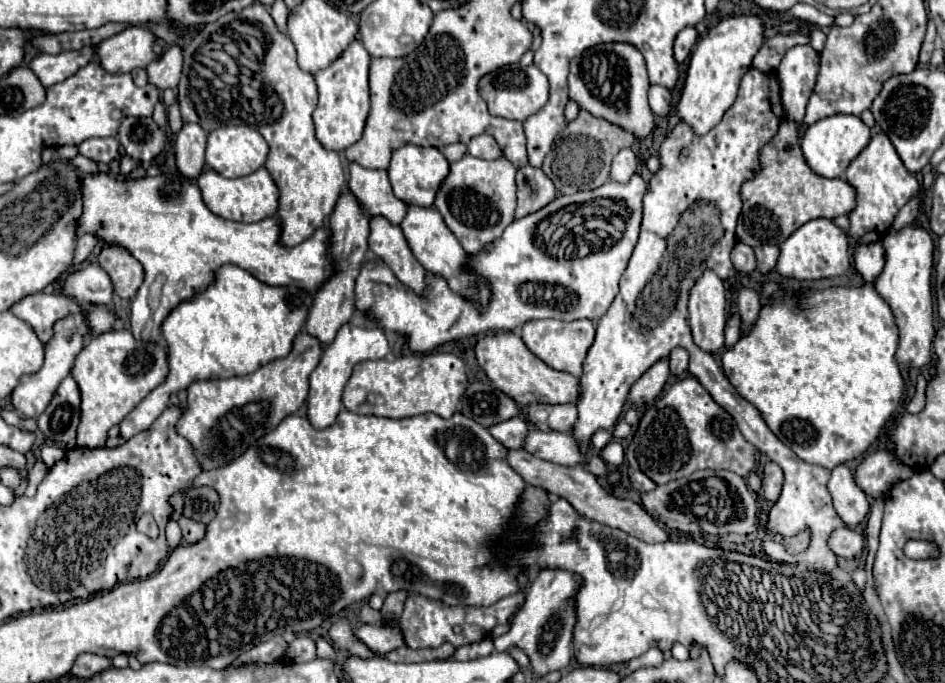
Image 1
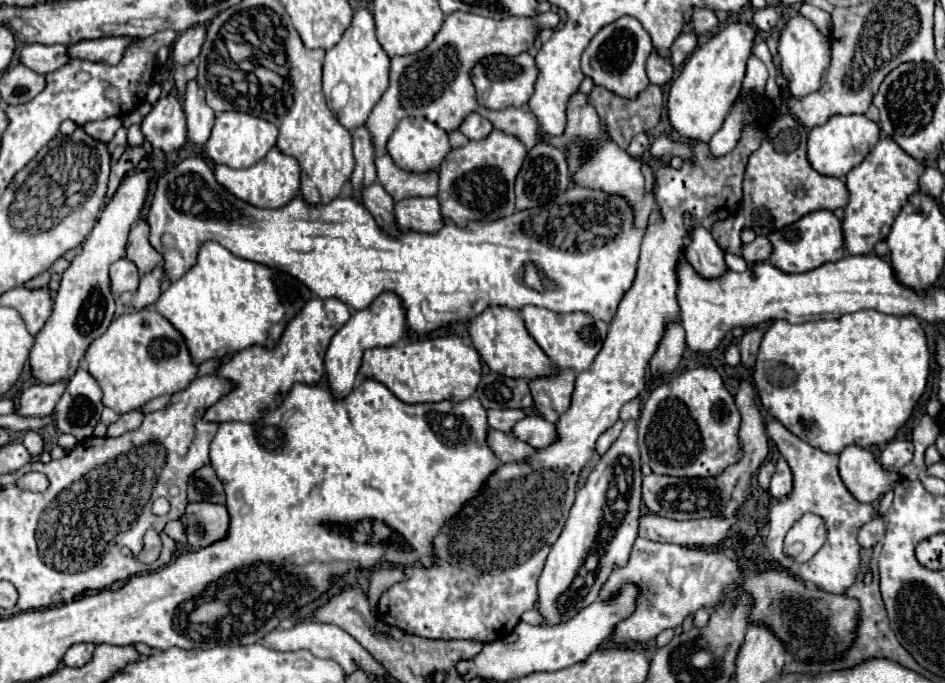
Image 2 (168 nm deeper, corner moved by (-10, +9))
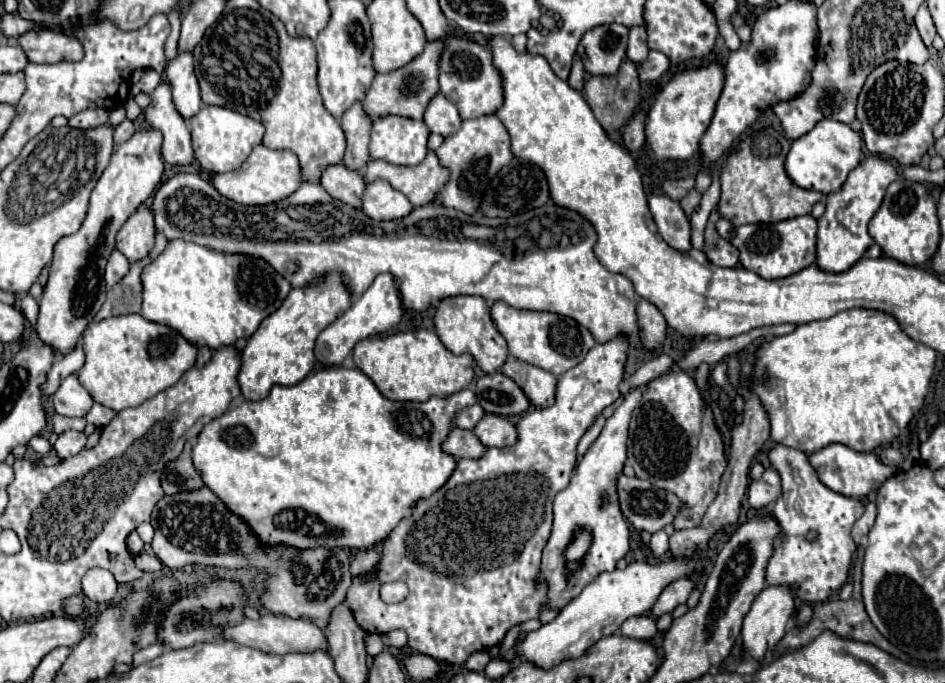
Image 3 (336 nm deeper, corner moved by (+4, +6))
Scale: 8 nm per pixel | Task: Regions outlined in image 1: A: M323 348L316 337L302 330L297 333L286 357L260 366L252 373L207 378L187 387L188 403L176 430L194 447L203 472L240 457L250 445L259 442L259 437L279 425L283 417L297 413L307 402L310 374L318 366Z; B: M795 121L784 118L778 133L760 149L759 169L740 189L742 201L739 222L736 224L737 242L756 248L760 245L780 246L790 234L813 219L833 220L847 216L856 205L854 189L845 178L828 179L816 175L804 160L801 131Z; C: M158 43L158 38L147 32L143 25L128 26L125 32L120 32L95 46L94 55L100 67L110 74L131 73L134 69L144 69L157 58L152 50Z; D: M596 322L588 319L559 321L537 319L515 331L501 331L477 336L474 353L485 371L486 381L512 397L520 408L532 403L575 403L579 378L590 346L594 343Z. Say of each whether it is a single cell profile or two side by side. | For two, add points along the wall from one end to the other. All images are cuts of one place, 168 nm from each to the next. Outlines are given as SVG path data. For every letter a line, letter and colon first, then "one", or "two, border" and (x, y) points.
A: one
B: one
C: one
D: two, border (518, 330), (523, 343), (545, 364), (559, 371), (568, 372), (578, 378)

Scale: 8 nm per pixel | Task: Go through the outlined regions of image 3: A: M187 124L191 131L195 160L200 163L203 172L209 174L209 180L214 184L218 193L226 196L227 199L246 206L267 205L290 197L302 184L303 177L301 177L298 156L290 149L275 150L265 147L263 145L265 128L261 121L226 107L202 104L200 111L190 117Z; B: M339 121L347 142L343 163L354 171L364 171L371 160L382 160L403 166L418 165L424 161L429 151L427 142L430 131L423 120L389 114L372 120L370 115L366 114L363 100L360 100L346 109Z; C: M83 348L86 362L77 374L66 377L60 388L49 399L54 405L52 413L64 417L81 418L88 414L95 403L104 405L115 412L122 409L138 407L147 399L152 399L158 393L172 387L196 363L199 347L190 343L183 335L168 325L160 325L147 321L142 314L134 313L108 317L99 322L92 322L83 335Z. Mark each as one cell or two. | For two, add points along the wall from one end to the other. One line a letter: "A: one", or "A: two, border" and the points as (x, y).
A: two, border (262, 144), (259, 143), (236, 169), (228, 172), (215, 172), (209, 175)
B: two, border (373, 120), (368, 142), (368, 152), (371, 159)
C: two, border (77, 374), (79, 382), (95, 402)

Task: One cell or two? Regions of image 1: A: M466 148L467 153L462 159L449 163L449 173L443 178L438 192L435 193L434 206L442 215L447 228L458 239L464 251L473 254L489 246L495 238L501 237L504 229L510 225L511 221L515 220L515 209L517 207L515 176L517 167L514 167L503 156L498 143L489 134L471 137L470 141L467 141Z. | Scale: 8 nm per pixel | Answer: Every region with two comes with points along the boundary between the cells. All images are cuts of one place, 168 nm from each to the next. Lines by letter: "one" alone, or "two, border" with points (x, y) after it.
A: two, border (467, 153), (487, 159), (502, 156)

